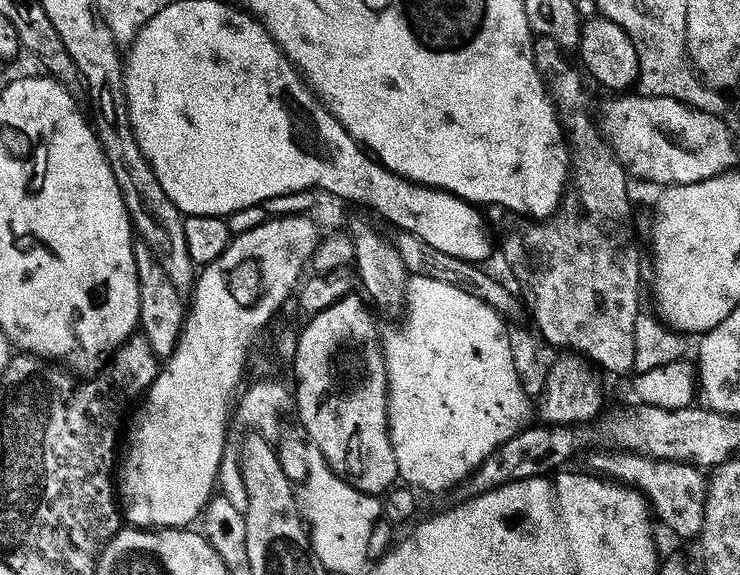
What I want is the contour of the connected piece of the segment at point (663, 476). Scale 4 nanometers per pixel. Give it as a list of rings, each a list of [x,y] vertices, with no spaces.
[[[596,451],[587,457],[588,464],[592,467],[589,469],[595,475],[644,493],[655,519],[659,523],[661,520],[670,531],[677,532],[682,539],[695,541],[699,537],[704,528],[708,497],[708,480],[701,469],[693,464],[676,464],[672,460],[650,460],[647,456],[637,456],[634,452]]]

